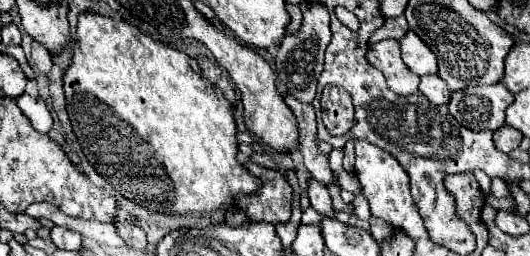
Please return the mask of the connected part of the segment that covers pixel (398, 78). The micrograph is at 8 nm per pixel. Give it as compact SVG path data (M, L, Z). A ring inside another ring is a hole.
M382 40L378 44L372 44L368 48L368 62L384 74L388 86L398 96L410 96L418 92L420 78L402 62L398 40Z

